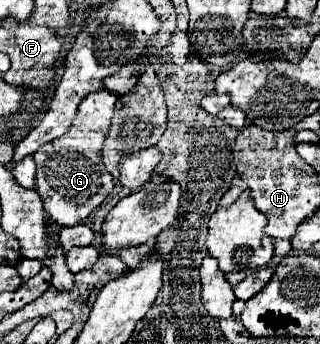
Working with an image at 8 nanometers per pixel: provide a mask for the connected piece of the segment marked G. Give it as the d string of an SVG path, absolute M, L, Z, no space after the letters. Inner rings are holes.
M100 90L88 94L78 108L70 130L58 142L44 144L36 154L36 192L44 202L44 212L56 220L58 226L76 226L88 218L112 192L114 180L102 162L102 146L110 130L116 94Z

